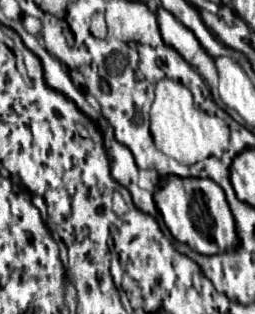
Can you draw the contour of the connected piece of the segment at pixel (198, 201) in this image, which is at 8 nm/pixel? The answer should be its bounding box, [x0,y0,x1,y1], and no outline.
[155,174,237,254]

